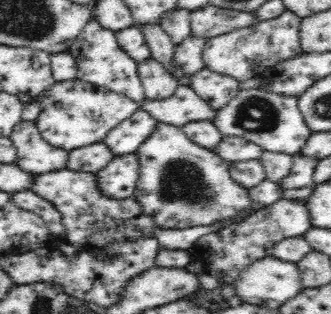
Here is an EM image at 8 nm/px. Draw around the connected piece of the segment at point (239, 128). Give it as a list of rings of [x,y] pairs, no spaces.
[[[242,88],[229,104],[216,112],[212,121],[215,127],[222,133],[222,136],[235,136],[247,139],[247,141],[259,145],[264,151],[297,155],[299,150],[305,146],[307,138],[311,136],[310,129],[306,126],[302,113],[298,108],[298,97],[279,95],[263,89]]]

